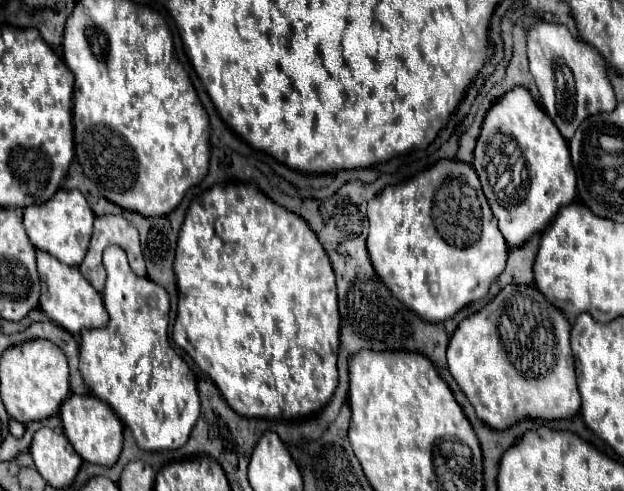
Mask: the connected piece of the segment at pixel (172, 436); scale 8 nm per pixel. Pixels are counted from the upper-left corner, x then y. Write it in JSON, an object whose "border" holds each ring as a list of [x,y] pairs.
{"border":[[[107,247],[103,253],[107,283],[103,289],[103,303],[109,313],[109,323],[99,329],[81,331],[81,361],[79,369],[85,385],[97,399],[103,399],[119,419],[133,431],[133,437],[143,451],[179,449],[187,443],[189,433],[199,417],[197,381],[187,363],[176,353],[169,338],[170,299],[167,291],[147,277],[131,271],[125,251],[121,247]]]}

